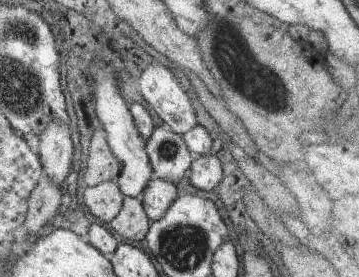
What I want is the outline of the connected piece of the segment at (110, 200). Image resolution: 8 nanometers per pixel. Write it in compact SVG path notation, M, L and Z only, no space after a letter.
M104 181L96 186L87 186L83 191L85 205L99 219L109 223L121 211L124 195L116 182Z

